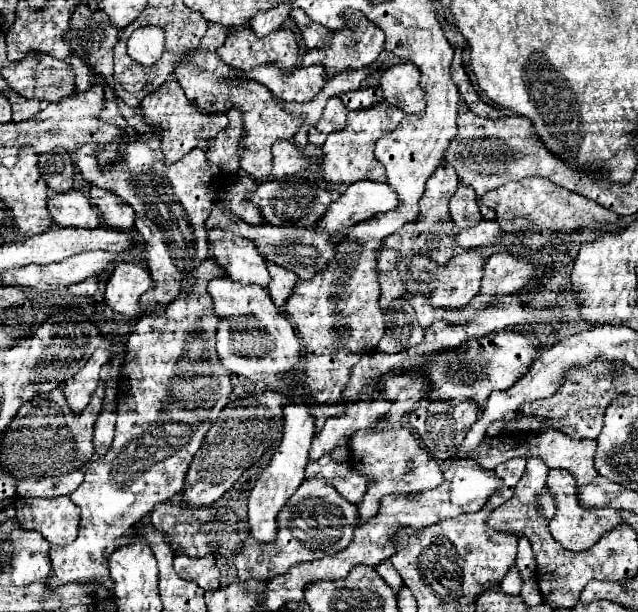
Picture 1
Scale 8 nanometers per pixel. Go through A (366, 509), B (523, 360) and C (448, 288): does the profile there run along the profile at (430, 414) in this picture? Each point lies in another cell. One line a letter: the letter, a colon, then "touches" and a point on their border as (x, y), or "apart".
A: touches (423, 445)
B: touches (453, 402)
C: apart

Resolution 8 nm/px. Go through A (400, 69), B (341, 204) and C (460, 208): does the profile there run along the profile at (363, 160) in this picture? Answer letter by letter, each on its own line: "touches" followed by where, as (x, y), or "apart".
A: touches (395, 106)
B: touches (368, 180)
C: apart

